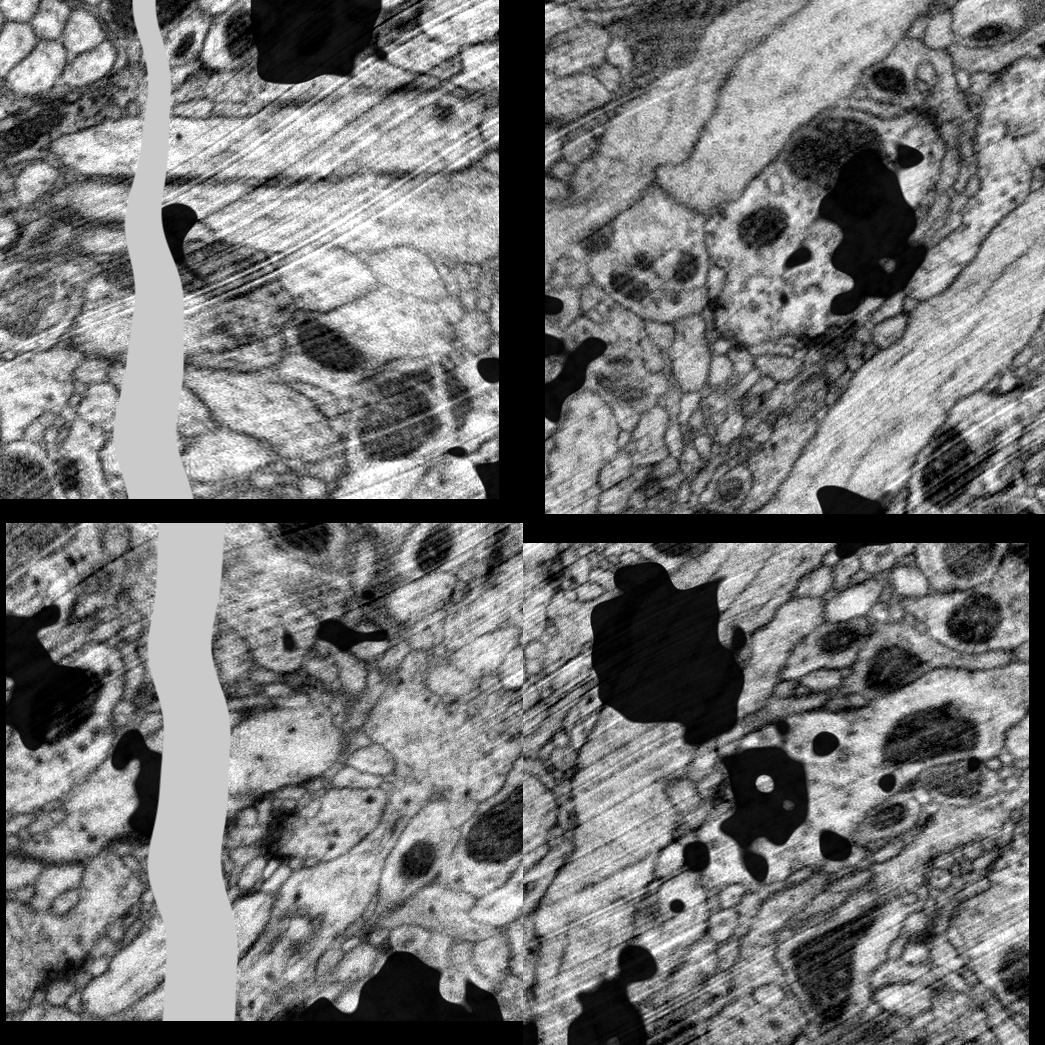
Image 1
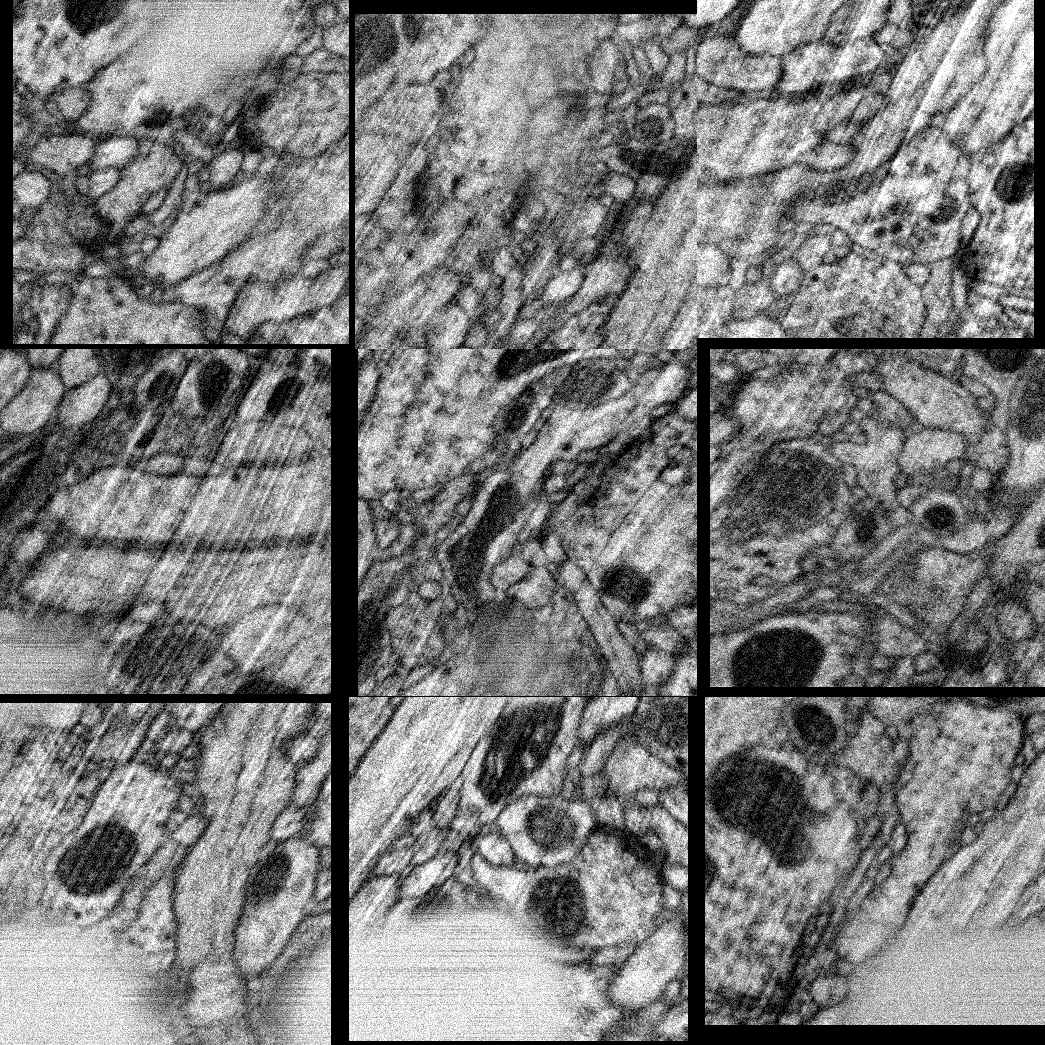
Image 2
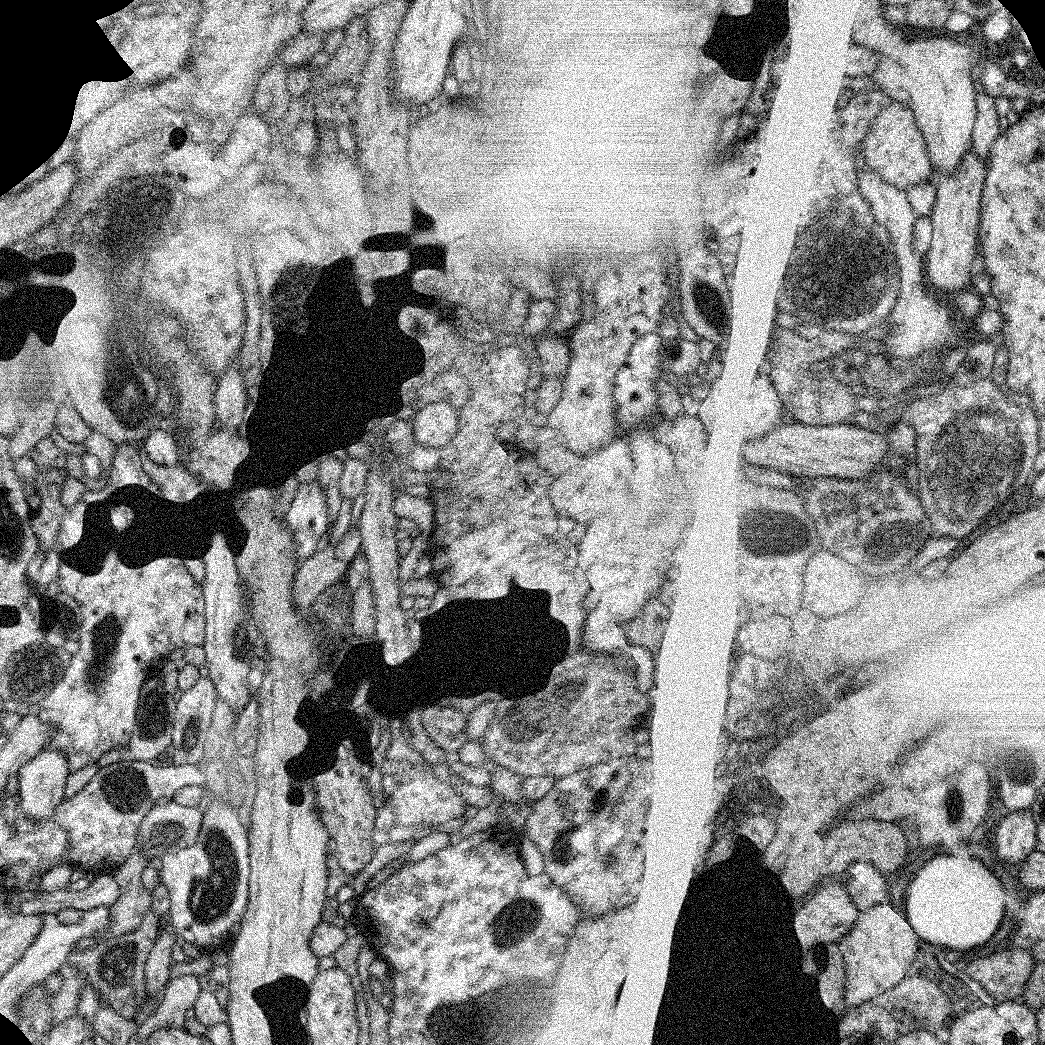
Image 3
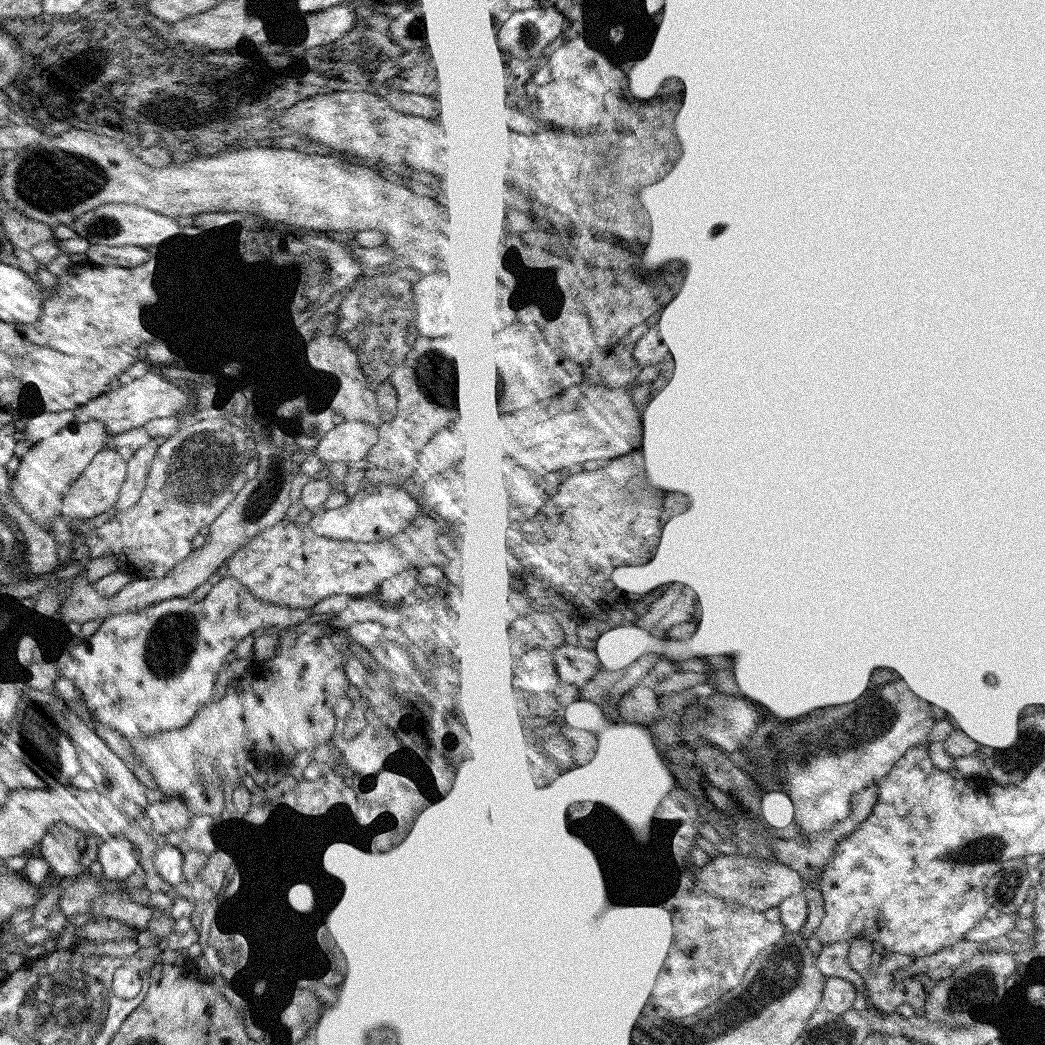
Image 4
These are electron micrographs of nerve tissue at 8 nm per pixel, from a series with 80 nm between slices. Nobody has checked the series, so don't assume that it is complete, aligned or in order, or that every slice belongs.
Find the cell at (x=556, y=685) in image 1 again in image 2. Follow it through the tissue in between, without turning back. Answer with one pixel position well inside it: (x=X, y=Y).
(x=564, y=286)

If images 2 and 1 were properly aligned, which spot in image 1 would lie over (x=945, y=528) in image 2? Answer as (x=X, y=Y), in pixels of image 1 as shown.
(x=306, y=545)

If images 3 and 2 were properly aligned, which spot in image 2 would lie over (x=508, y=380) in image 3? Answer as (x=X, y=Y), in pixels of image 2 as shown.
(x=375, y=272)

